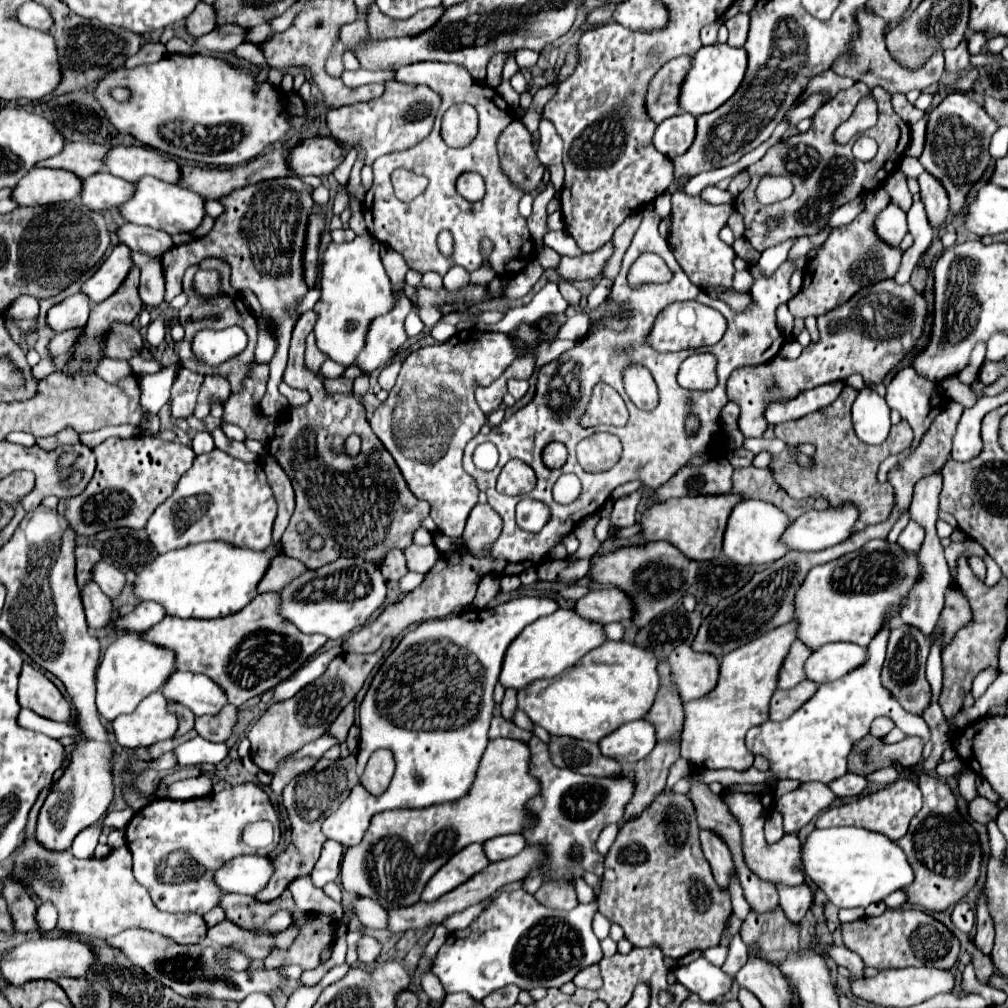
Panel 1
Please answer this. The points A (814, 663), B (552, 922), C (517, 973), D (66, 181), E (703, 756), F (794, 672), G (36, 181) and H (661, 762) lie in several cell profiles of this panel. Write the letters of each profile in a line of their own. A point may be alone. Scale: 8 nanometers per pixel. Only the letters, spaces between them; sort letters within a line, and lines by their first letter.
A
B C
D G
E
F
H

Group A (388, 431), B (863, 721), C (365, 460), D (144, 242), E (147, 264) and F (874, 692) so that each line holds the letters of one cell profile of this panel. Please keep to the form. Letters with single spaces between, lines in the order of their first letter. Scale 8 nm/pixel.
A
B F
C
D
E

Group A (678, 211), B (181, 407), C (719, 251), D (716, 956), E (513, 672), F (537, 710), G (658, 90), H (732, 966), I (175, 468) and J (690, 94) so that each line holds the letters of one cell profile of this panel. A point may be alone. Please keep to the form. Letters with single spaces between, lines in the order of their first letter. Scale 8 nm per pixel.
A C
B
D
E
F
G
H
I
J

